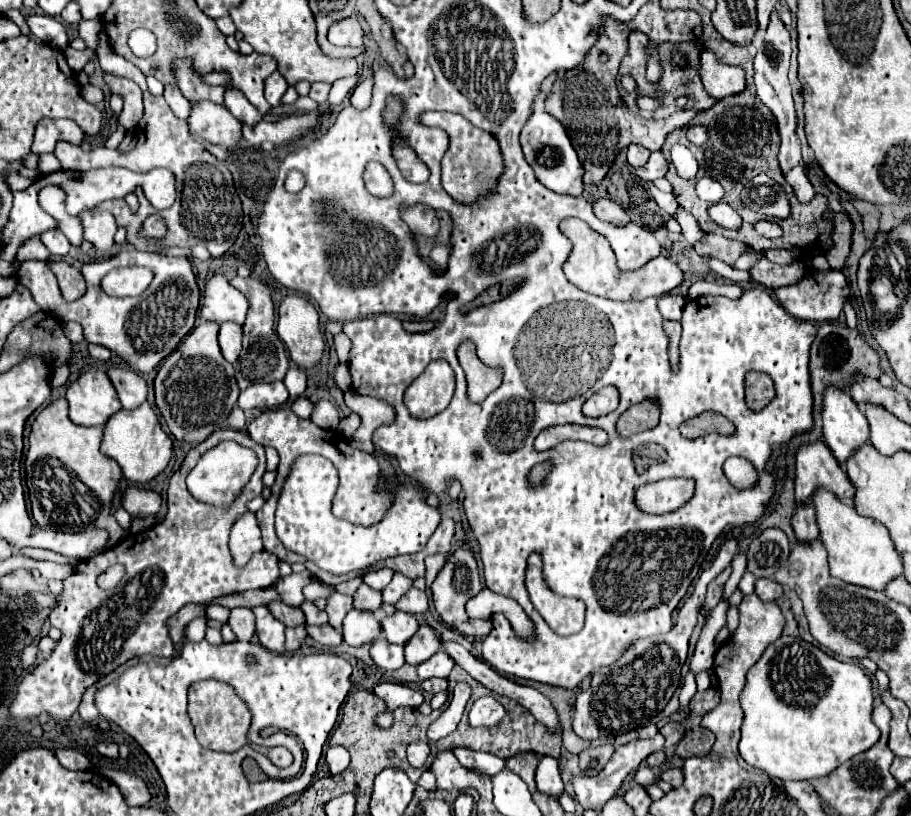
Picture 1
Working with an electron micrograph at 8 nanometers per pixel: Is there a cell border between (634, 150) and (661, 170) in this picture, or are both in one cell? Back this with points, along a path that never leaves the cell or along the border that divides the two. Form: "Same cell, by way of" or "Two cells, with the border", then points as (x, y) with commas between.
Two cells, with the border (628, 163), (632, 164), (634, 167), (641, 167), (649, 161), (650, 155), (652, 153)

